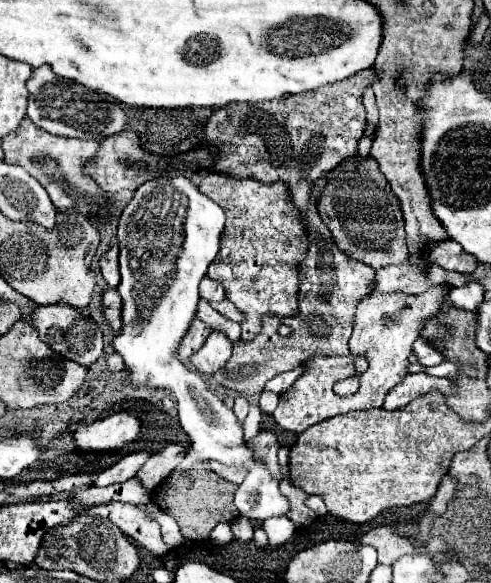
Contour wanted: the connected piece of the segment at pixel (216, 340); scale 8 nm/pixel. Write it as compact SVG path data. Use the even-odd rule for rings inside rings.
M211 332L203 348L195 356L191 356L191 364L201 374L213 376L227 364L229 358L231 358L231 340L221 332Z

